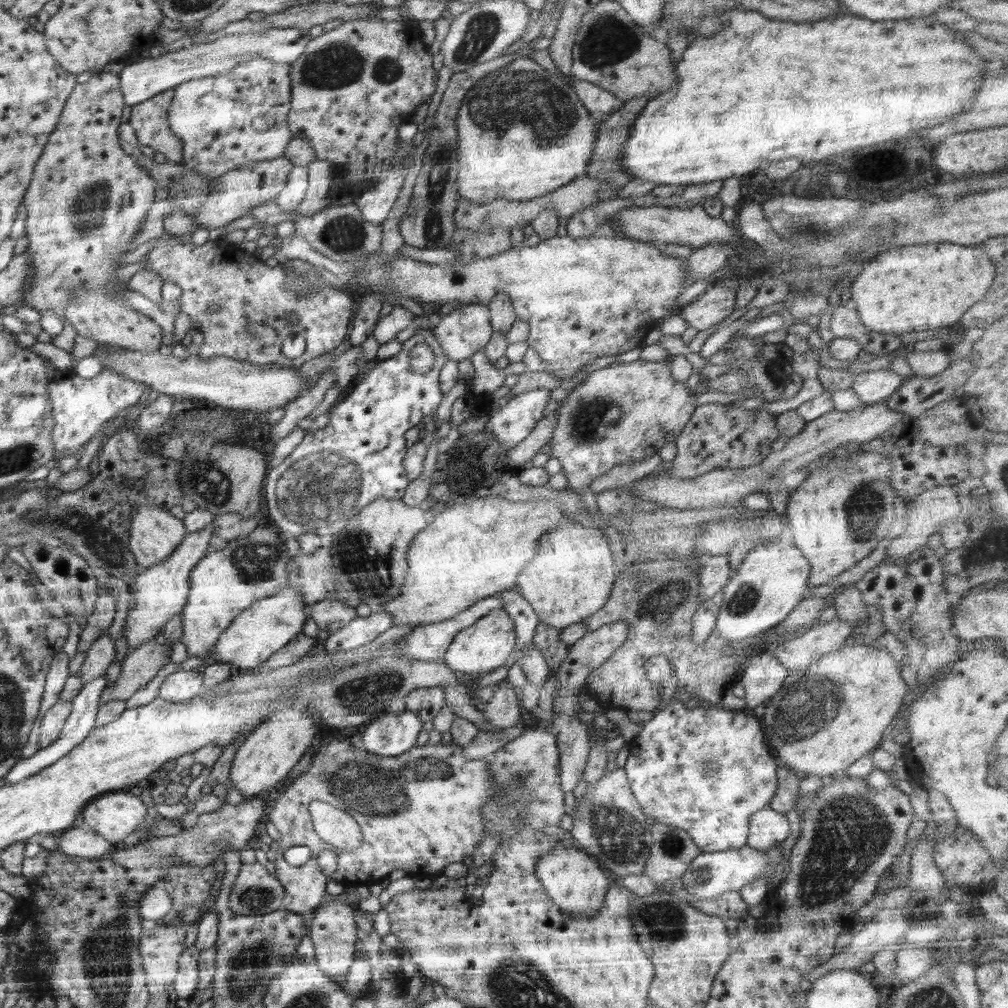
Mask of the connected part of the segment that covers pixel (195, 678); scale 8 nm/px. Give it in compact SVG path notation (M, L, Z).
M183 670L173 672L166 677L160 686L158 697L170 702L191 700L203 688L203 678L200 670Z

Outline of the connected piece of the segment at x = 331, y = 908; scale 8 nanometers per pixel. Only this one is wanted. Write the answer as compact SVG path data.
M330 901L322 904L314 911L315 915L308 936L310 936L315 950L316 964L334 982L343 982L359 949L355 909L347 903Z

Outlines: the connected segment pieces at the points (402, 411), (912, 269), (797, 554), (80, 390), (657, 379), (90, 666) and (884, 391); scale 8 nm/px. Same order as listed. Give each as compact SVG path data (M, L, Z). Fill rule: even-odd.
M431 329L417 330L414 336L406 342L402 342L402 348L396 356L377 361L376 366L362 376L356 376L348 387L346 396L331 408L329 412L329 422L324 429L307 432L302 442L296 446L282 464L272 468L266 475L264 492L266 492L266 506L275 524L280 528L283 535L298 536L302 532L308 532L306 526L300 526L292 520L288 520L280 510L278 510L278 500L276 500L276 482L278 478L288 470L290 464L316 454L316 452L332 452L340 454L344 460L356 464L356 500L332 500L330 502L330 514L328 514L328 528L332 528L332 533L342 531L345 522L353 517L362 507L378 497L389 499L401 499L408 486L409 480L406 476L402 462L406 456L405 432L416 427L419 422L426 421L428 417L434 415L441 404L443 394L440 390L438 375L442 367L447 362L442 348L439 346ZM416 344L428 344L434 352L434 365L428 373L422 375L412 372L408 354Z
M908 246L884 252L868 262L852 282L850 300L855 304L858 322L870 331L900 336L903 333L941 330L958 322L970 306L983 298L995 277L994 270L994 264L989 257L986 258L980 246Z
M790 540L764 542L751 550L723 588L722 605L715 622L721 638L728 642L741 641L777 626L806 598L810 573L809 560Z
M103 370L92 378L85 379L74 375L72 378L62 378L58 383L50 383L49 397L56 418L52 432L56 454L68 458L76 454L76 451L82 450L83 445L90 440L90 436L95 434L104 422L119 411L137 405L145 389L147 386L144 383L114 374L110 370Z
M638 360L631 364L619 364L614 363L607 368L600 368L590 374L581 384L575 386L574 391L560 403L560 407L555 410L557 414L557 423L549 440L550 444L550 457L557 458L562 465L562 474L566 475L567 484L571 489L583 490L588 489L590 484L594 482L598 477L604 475L608 470L618 465L634 466L647 457L657 454L661 448L664 448L666 444L675 442L675 438L682 432L682 429L688 424L691 419L694 409L697 408L697 394L691 391L685 382L678 382L672 375L671 368L666 366L663 361L659 362L642 362Z
M108 631L100 635L92 646L86 651L86 658L80 669L83 687L90 680L105 675L110 664L115 660L116 650L114 649L113 639Z
M890 370L869 371L854 377L852 390L864 405L884 402L906 381L906 378Z

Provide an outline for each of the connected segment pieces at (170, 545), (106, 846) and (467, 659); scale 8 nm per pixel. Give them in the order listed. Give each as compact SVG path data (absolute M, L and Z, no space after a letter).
M146 505L131 508L130 536L128 546L138 565L148 568L165 561L187 535L182 519L174 517L169 511Z
M82 825L66 831L66 836L62 834L56 851L82 859L101 859L109 856L115 847L90 826Z
M492 610L453 638L446 651L444 663L461 676L469 673L490 673L504 665L516 650L514 628L514 621L505 610Z

